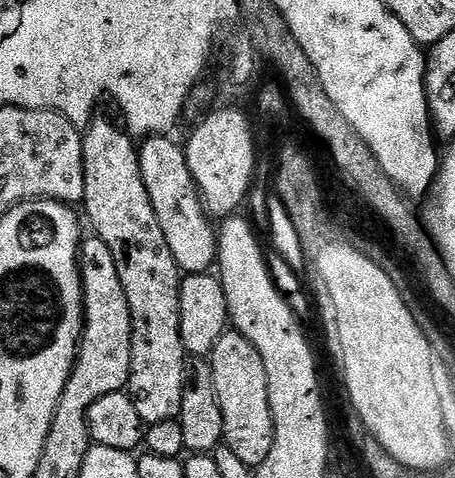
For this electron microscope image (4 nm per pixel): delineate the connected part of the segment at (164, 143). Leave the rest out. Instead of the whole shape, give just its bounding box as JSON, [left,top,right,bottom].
[140,135,218,274]

